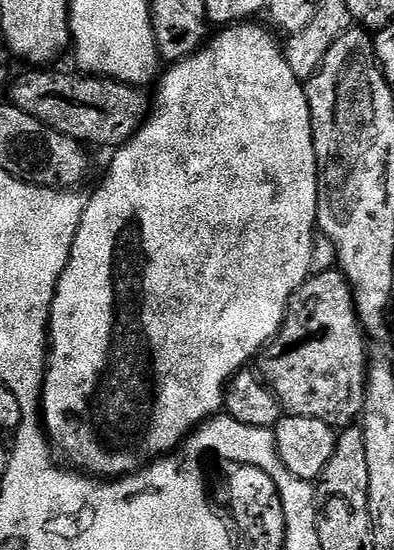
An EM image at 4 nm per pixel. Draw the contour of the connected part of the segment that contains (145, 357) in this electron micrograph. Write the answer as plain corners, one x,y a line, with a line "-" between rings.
241,22
241,23
238,23
238,24
234,24
234,25
231,25
231,26
228,26
228,27
225,27
225,28
224,28
224,29
223,29
223,30
220,30
220,31
217,31
217,32
220,32
220,33
218,33
218,34
217,34
217,36
216,36
216,33
215,33
215,35
213,35
213,36
212,36
212,37
211,37
211,39
209,39
209,40
208,40
208,41
207,41
207,43
205,43
205,45
204,45
204,47
203,47
203,48
201,48
201,49
200,49
200,51
199,51
199,52
195,52
195,53
194,53
194,54
193,54
193,56
187,56
187,58
185,58
185,60
178,60
178,61
175,61
175,63
173,63
173,64
172,64
172,65
171,65
171,67
169,67
169,68
172,68
172,69
170,69
170,70
169,70
169,72
168,72
168,69
167,69
167,71
165,71
165,72
164,72
164,73
163,73
163,75
161,75
161,76
160,76
160,77
159,77
159,80
158,80
158,83
157,83
157,84
156,84
156,85
155,85
155,87
156,87
156,86
157,86
157,88
156,88
156,96
155,96
155,92
154,92
154,99
153,99
153,100
152,100
152,101
151,101
151,104
150,104
150,111
149,111
149,114
148,114
148,119
147,119
147,120
145,120
145,122
144,122
144,124
143,124
143,126
141,126
141,127
140,127
140,128
139,128
139,129
138,129
138,130
137,130
137,131
136,131
136,133
135,133
135,134
133,134
133,135
132,135
132,136
131,136
131,137
130,137
130,139
129,139
129,140
128,140
128,141
126,141
126,143
124,143
124,144
122,144
122,145
120,145
120,147
119,147
119,148
117,148
117,149
115,149
115,151
113,151
113,152
112,152
112,153
111,153
111,156
112,156
112,165
110,165
110,166
109,166
109,168
108,168
108,177
106,177
106,178
105,178
105,180
104,180
104,185
102,185
102,186
101,186
101,188
100,188
100,189
98,189
98,190
97,190
97,192
96,192
96,193
94,193
94,194
93,194
93,193
91,193
91,195
89,195
89,196
88,196
88,205
87,205
87,206
86,206
86,210
85,210
85,211
84,211
84,213
83,213
83,214
82,214
82,222
81,222
81,223
80,223
80,225
79,225
79,226
78,226
78,234
77,234
77,235
76,235
76,237
75,237
75,238
74,238
74,246
73,246
73,247
72,247
72,253
71,253
71,254
70,254
70,258
69,258
69,259
68,259
68,261
67,261
67,262
66,262
66,270
62,270
62,278
58,278
58,282
57,282
57,283
56,283
56,293
55,293
55,294
54,294
54,302
53,302
53,303
52,303
52,309
51,309
51,310
50,310
50,322
49,322
49,323
48,323
48,368
47,368
47,369
46,369
46,371
45,371
45,372
44,372
44,393
43,393
43,394
42,394
42,398
41,398
41,399
40,399
40,411
41,411
41,413
42,413
42,423
43,423
43,426
44,426
44,431
45,431
45,432
47,432
47,433
48,433
48,438
49,438
49,440
51,440
51,441
52,441
52,443
53,443
53,445
55,445
55,447
56,447
56,448
57,448
57,449
59,449
59,451
60,451
60,452
61,452
61,453
63,453
63,452
62,452
62,451
64,451
64,452
65,452
65,454
66,454
66,455
68,455
68,460
69,460
69,461
68,461
68,460
67,460
67,463
68,463
68,464
69,464
69,465
71,465
71,467
72,467
72,468
73,468
73,469
76,469
76,470
79,470
79,471
80,471
80,472
81,472
81,473
84,473
84,474
87,474
87,475
89,475
89,476
91,476
91,477
93,477
93,478
119,478
119,477
122,477
122,476
131,476
131,475
133,475
133,474
135,474
135,473
137,473
137,472
139,472
139,471
140,471
140,469
142,469
142,468
147,468
147,467
148,467
148,465
149,465
149,464
151,464
151,463
152,463
152,461
153,461
153,460
158,460
158,459
160,459
160,457
161,457
161,456
167,456
167,455
168,455
168,453
170,453
170,452
175,452
175,451
176,451
176,449
177,449
177,448
179,448
179,447
180,447
180,445
181,445
181,444
183,444
183,443
184,443
184,439
185,439
185,438
186,438
186,437
187,437
187,436
190,436
190,435
192,435
192,433
193,433
193,432
195,432
195,431
196,431
196,429
197,429
197,428
199,428
199,427
200,427
200,425
201,425
201,424
203,424
203,423
204,423
204,421
206,421
206,420
211,420
211,419
212,419
212,417
213,417
213,416
215,416
215,415
217,415
217,413
219,413
219,412
220,412
220,411
221,411
221,409
223,409
223,407
224,407
224,387
225,387
225,386
227,386
227,385
228,385
228,382
229,382
229,380
231,380
231,379
232,379
232,376
233,376
233,375
234,375
234,373
236,373
236,372
239,372
239,371
241,371
241,369
243,369
243,368
244,368
244,367
245,367
245,365
247,365
247,364
244,364
244,363
246,363
246,362
247,362
247,360
252,360
252,361
255,361
255,360
256,360
256,359
257,359
257,357
259,357
259,355
260,355
260,353
261,353
261,352
263,352
263,350
264,350
264,348
265,348
265,347
266,347
266,346
267,346
267,345
268,345
268,343
270,343
270,341
272,341
272,340
273,340
273,338
274,338
274,337
276,337
276,335
277,335
277,334
278,334
278,330
279,330
279,329
280,329
280,327
281,327
281,326
282,326
282,322
283,322
283,321
284,321
284,315
285,315
285,314
286,314
286,310
287,310
287,309
288,309
288,303
289,303
289,302
290,302
290,298
291,298
291,297
292,297
292,295
294,295
294,293
296,293
296,291
298,291
298,290
299,290
299,288
301,288
301,286
303,286
303,284
305,284
305,283
306,283
306,281
308,281
308,278
309,278
309,275
310,275
310,273
311,273
311,272
312,272
312,243
313,243
313,242
314,242
314,238
315,238
315,237
316,237
316,235
318,235
318,229
317,229
317,226
316,226
316,211
317,211
317,210
318,210
318,186
319,186
319,185
320,185
320,183
319,183
319,182
318,182
318,174
317,174
317,173
316,173
316,155
315,155
315,154
314,154
314,138
313,138
313,137
312,137
312,123
311,123
311,122
310,122
310,106
309,106
309,105
308,105
308,99
307,99
307,98
306,98
306,94
305,94
305,93
304,93
304,90
305,90
305,85
304,85
304,84
303,84
303,83
302,83
302,81
301,81
301,80
299,80
299,79
298,79
298,78
297,78
297,77
296,77
296,76
295,76
295,74
294,74
294,72
293,72
293,70
291,70
291,68
290,68
290,66
289,66
289,65
288,65
288,64
287,64
287,58
286,58
286,57
285,57
285,56
284,56
284,49
283,49
283,47
282,47
282,44
281,44
281,41
280,41
280,40
279,40
279,42
278,42
278,41
276,41
276,40
275,40
275,38
274,38
274,37
272,37
272,36
271,36
271,34
270,34
270,33
268,33
268,32
267,32
267,30
266,30
266,29
264,29
264,28
263,28
263,26
262,26
262,25
260,25
260,24
256,24
256,23
260,23
260,22

